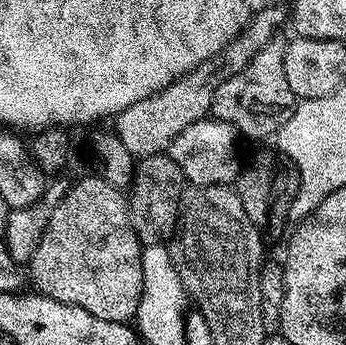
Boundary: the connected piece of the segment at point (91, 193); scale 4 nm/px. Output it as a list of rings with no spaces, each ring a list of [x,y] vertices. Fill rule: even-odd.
[[[97,176],[81,182],[73,181],[66,196],[58,204],[34,248],[30,261],[30,282],[46,298],[62,304],[86,308],[98,320],[127,323],[135,319],[136,309],[142,300],[142,247],[128,215],[128,199],[118,187],[111,187]]]

